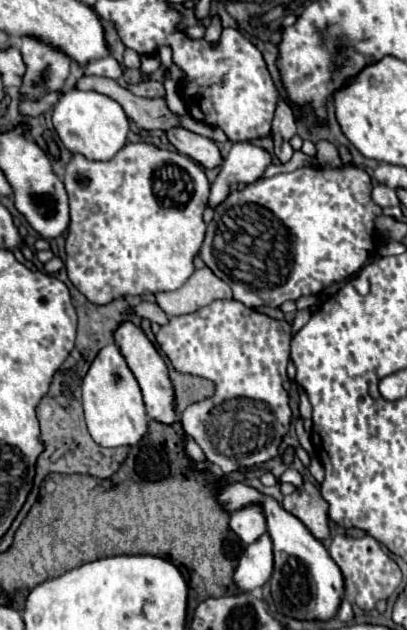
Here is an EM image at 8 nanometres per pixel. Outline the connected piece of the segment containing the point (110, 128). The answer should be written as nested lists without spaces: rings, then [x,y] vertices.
[[[78,89],[66,91],[54,107],[52,121],[60,141],[70,151],[82,153],[86,159],[92,159],[92,161],[112,159],[124,147],[130,131],[130,121],[122,105],[96,91],[78,91]]]

